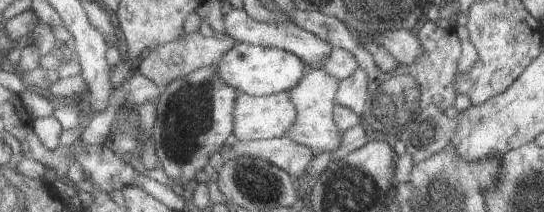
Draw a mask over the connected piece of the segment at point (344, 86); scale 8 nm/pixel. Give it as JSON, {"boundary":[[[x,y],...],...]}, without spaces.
{"boundary":[[[358,67],[348,78],[339,82],[334,99],[337,106],[352,109],[360,116],[363,115],[367,103],[368,75]]]}

